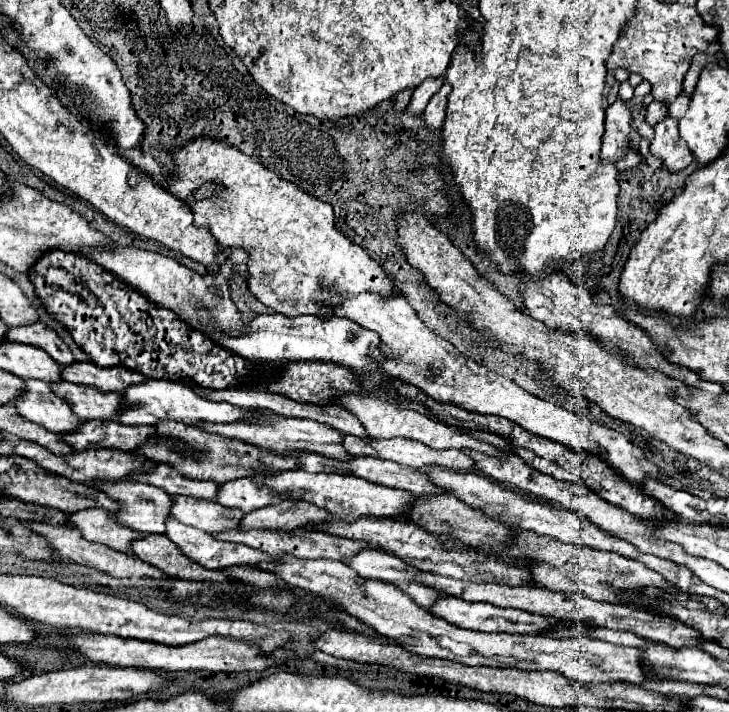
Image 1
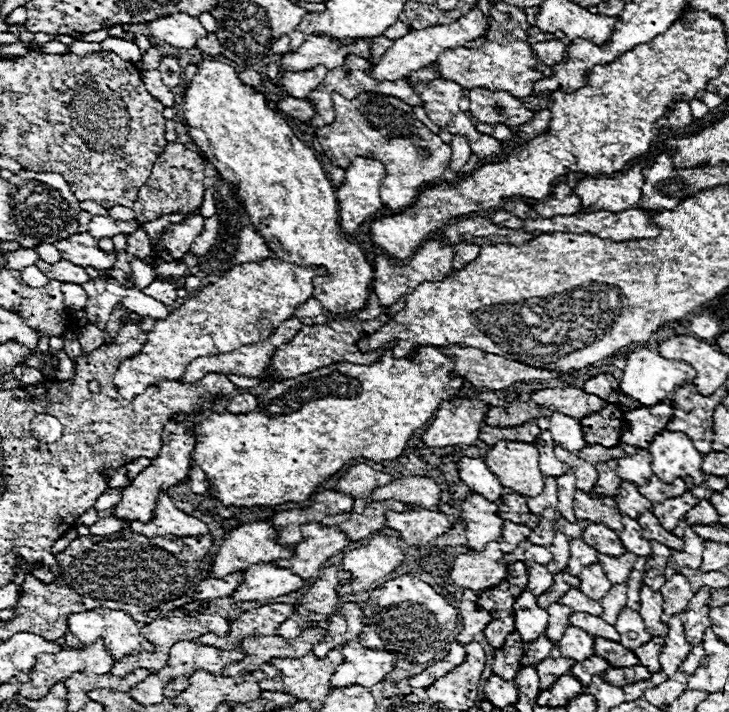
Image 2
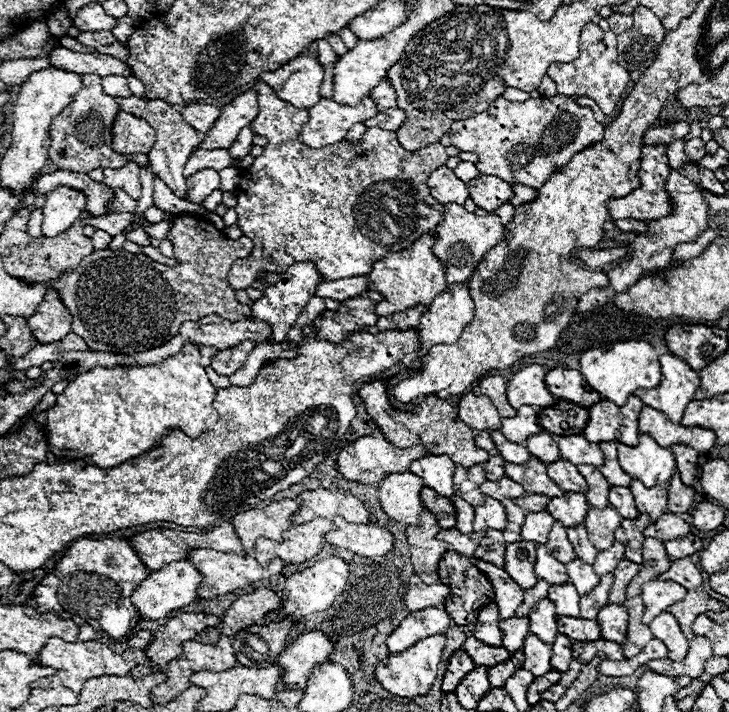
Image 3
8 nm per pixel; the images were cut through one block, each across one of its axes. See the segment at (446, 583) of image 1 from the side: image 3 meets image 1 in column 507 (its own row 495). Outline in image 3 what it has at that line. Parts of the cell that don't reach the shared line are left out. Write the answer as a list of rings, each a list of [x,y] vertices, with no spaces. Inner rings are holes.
[[[578,466],[578,472],[582,472],[582,476],[586,476],[588,482],[588,492],[586,492],[586,500],[590,506],[594,508],[608,508],[608,492],[610,492],[610,484],[606,482],[606,478],[602,476],[602,472],[594,466]]]

